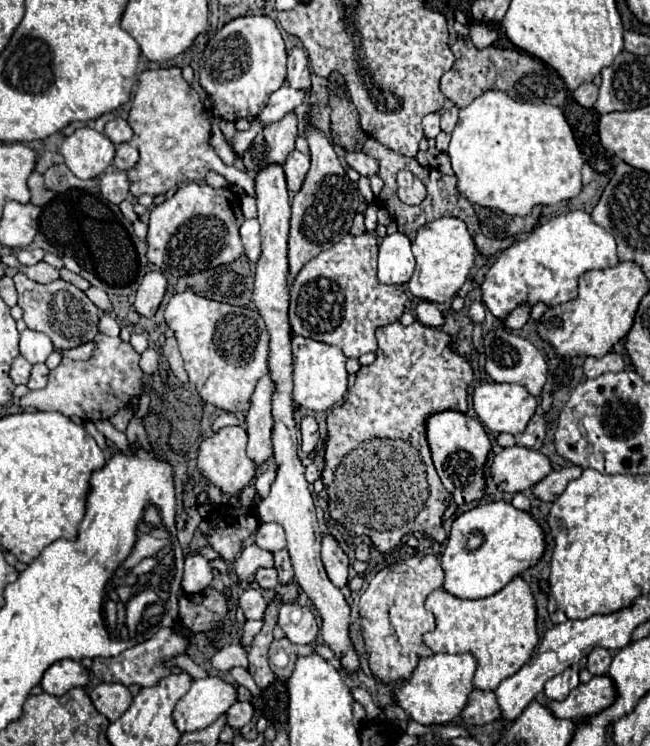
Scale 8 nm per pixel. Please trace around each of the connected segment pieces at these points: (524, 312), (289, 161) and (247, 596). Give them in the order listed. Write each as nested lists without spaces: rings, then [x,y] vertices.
[[[522,306],[522,308],[516,308],[508,318],[506,318],[506,328],[508,330],[520,330],[526,322],[528,322],[528,318],[530,318],[530,308],[526,308],[526,306]]]
[[[298,150],[288,154],[288,158],[284,162],[284,172],[286,172],[286,184],[288,184],[290,192],[298,192],[302,188],[308,168],[310,168],[310,156],[306,156]]]
[[[248,588],[240,596],[240,608],[242,608],[246,620],[262,620],[266,606],[268,606],[268,602],[256,588]]]

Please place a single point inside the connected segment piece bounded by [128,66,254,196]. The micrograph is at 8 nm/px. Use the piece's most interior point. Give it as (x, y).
(171, 130)

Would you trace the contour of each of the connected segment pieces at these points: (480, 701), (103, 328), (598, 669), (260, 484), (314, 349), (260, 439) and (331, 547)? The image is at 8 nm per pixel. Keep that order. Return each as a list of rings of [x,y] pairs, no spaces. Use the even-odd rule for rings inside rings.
[[[476,688],[472,694],[470,694],[470,702],[468,706],[464,708],[462,712],[462,720],[466,724],[472,724],[472,726],[480,726],[480,724],[488,724],[488,722],[494,722],[502,716],[502,710],[498,706],[498,700],[496,700],[496,694],[492,690],[480,690]]]
[[[108,312],[102,314],[98,328],[100,328],[100,332],[106,334],[106,336],[118,336],[118,334],[120,334],[120,324],[118,324],[118,320],[116,320],[112,314],[108,314]]]
[[[596,648],[588,654],[588,662],[586,662],[586,668],[590,670],[590,674],[594,676],[604,676],[610,668],[610,662],[612,662],[612,654],[608,650],[602,650],[602,648]]]
[[[266,470],[266,472],[258,474],[258,478],[256,478],[256,490],[258,490],[258,494],[262,498],[268,496],[268,490],[270,490],[270,484],[274,482],[274,478],[276,478],[276,470]]]
[[[304,336],[292,338],[292,354],[294,354],[294,392],[292,398],[306,410],[324,412],[336,402],[340,402],[346,394],[348,372],[346,372],[346,356],[338,346],[330,346],[324,342],[316,342]]]
[[[262,376],[256,384],[256,390],[250,398],[250,410],[246,414],[246,432],[248,432],[248,456],[260,466],[268,456],[272,456],[272,396],[276,384],[270,376]]]
[[[332,534],[322,536],[322,564],[324,564],[328,578],[332,580],[334,586],[338,586],[338,588],[346,586],[350,562]]]

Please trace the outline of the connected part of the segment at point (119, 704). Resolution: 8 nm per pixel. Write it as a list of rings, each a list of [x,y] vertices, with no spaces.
[[[98,684],[92,692],[90,692],[90,700],[94,704],[94,708],[104,714],[110,722],[116,722],[132,704],[132,696],[128,692],[126,686],[122,684]]]

